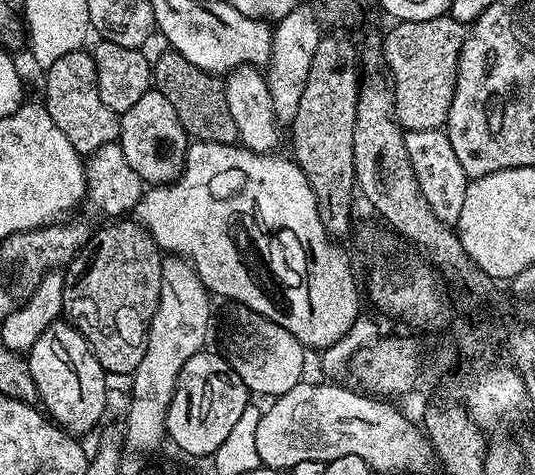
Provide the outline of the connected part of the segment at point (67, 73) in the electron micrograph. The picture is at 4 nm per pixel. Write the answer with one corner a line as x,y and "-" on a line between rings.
88,50
66,53
47,68
45,75
45,99
43,106
55,121
63,135
71,141
77,152
90,155
103,145
116,142
120,133
120,116
103,105
99,97
95,61

